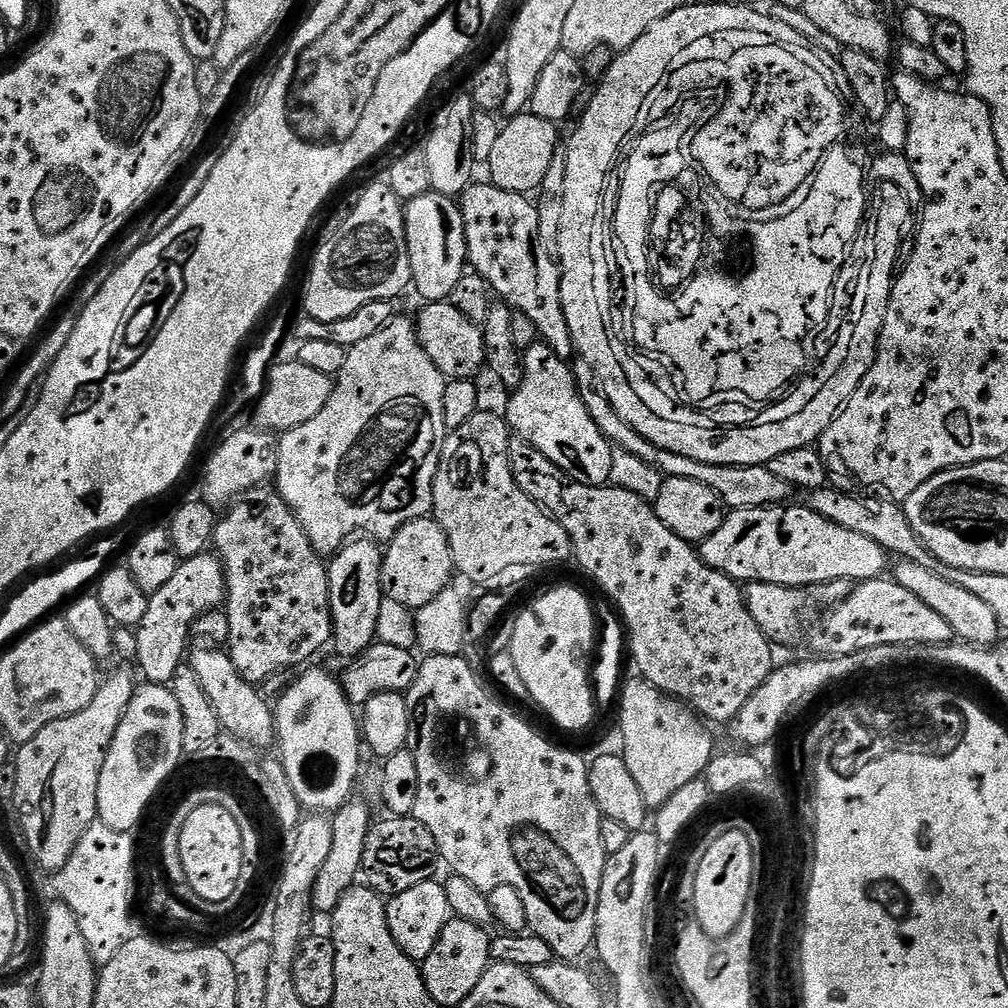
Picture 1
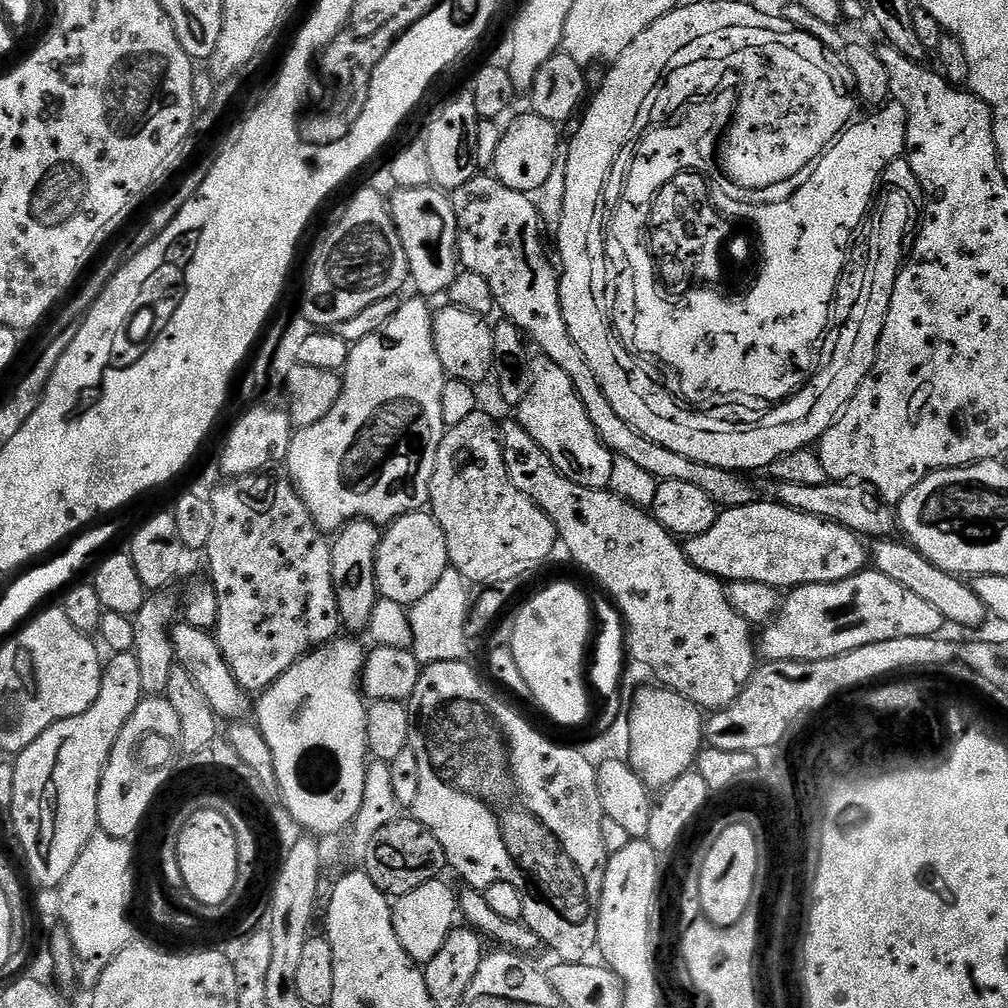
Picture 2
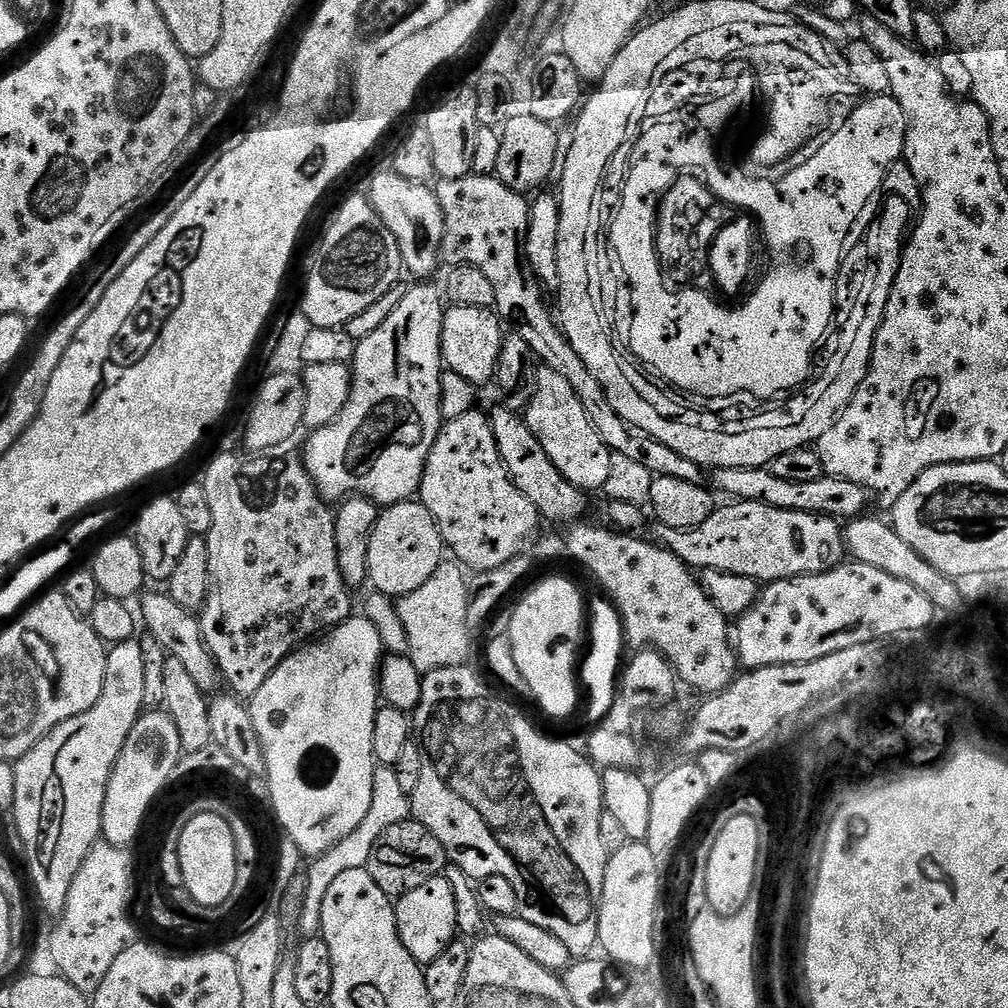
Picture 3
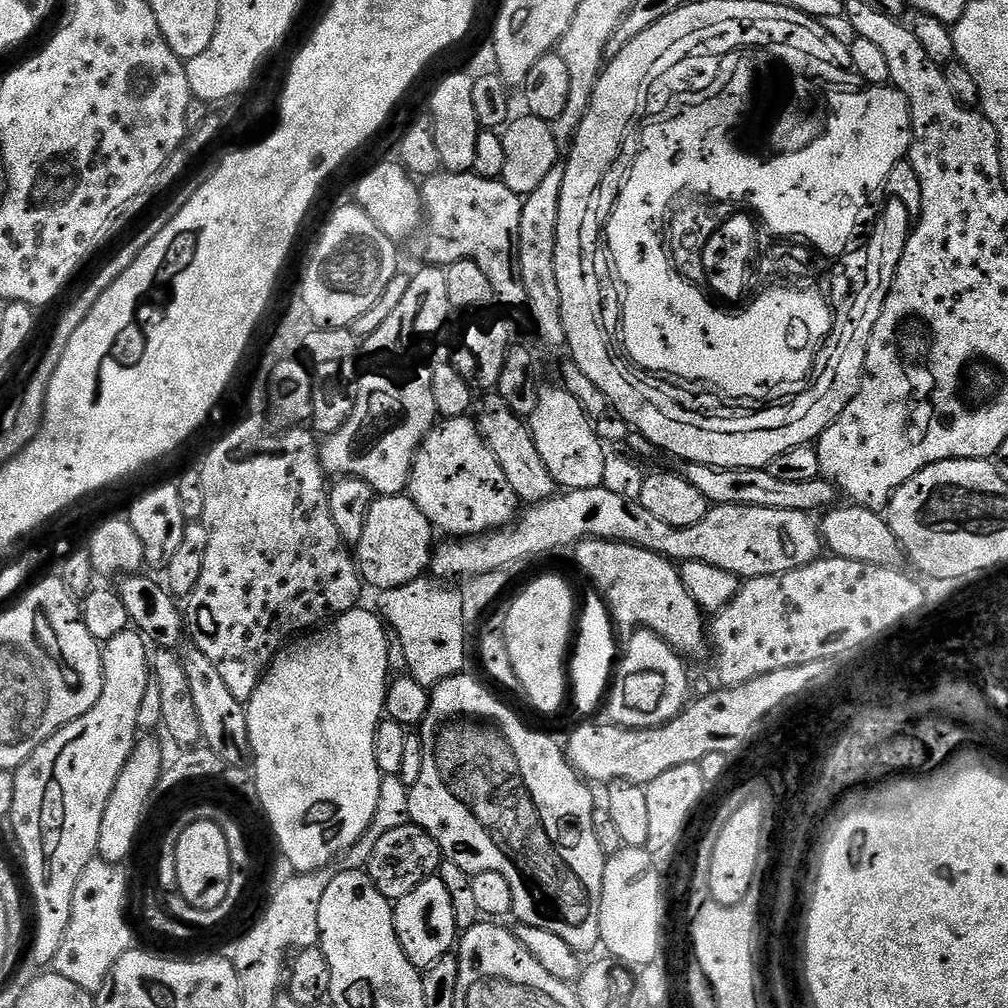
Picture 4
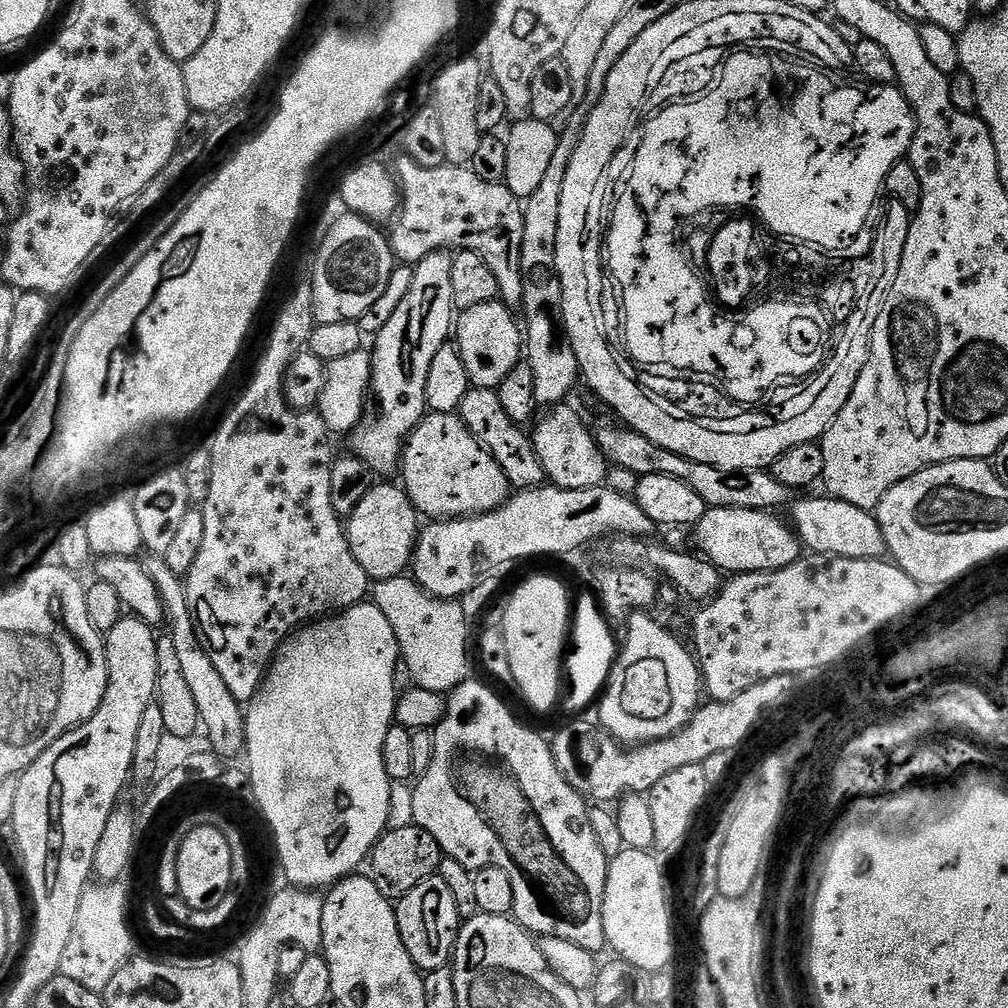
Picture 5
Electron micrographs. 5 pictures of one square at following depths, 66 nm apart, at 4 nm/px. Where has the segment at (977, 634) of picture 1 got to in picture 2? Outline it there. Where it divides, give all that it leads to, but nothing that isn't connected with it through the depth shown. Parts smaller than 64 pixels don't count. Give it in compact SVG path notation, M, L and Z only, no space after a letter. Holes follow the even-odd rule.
M880 538L875 541L876 545L871 545L870 560L875 571L886 574L894 582L901 586L906 586L913 594L918 594L918 598L930 602L930 606L936 607L938 614L944 616L949 625L961 624L964 628L976 628L986 617L986 609L983 602L974 594L971 583L965 582L959 576L936 568L922 553L911 544L896 540L897 538Z

